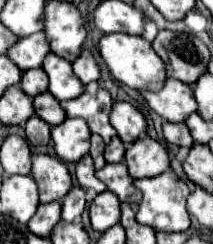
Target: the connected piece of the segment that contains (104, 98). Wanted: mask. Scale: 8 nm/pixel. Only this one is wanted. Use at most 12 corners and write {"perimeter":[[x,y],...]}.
{"perimeter":[[96,95],[62,101],[66,117],[80,117],[104,143],[116,135],[108,121],[112,97]]}

